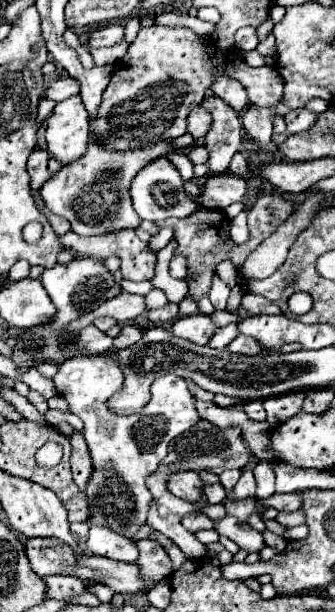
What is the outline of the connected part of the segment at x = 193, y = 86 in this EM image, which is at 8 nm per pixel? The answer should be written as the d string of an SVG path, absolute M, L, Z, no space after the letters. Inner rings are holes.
M150 26L142 28L136 36L136 40L130 44L126 56L116 64L116 70L112 74L112 80L108 88L102 94L102 102L98 106L98 112L94 118L90 118L90 132L98 138L100 150L120 150L120 152L132 152L142 150L146 146L152 146L156 142L182 136L186 132L186 116L192 108L196 108L206 88L212 86L212 68L216 62L226 64L226 74L240 80L240 84L248 90L250 102L264 108L274 108L282 102L284 96L284 80L278 76L276 68L250 68L246 62L240 62L230 52L218 52L216 46L196 36L190 28L170 28L170 26Z

